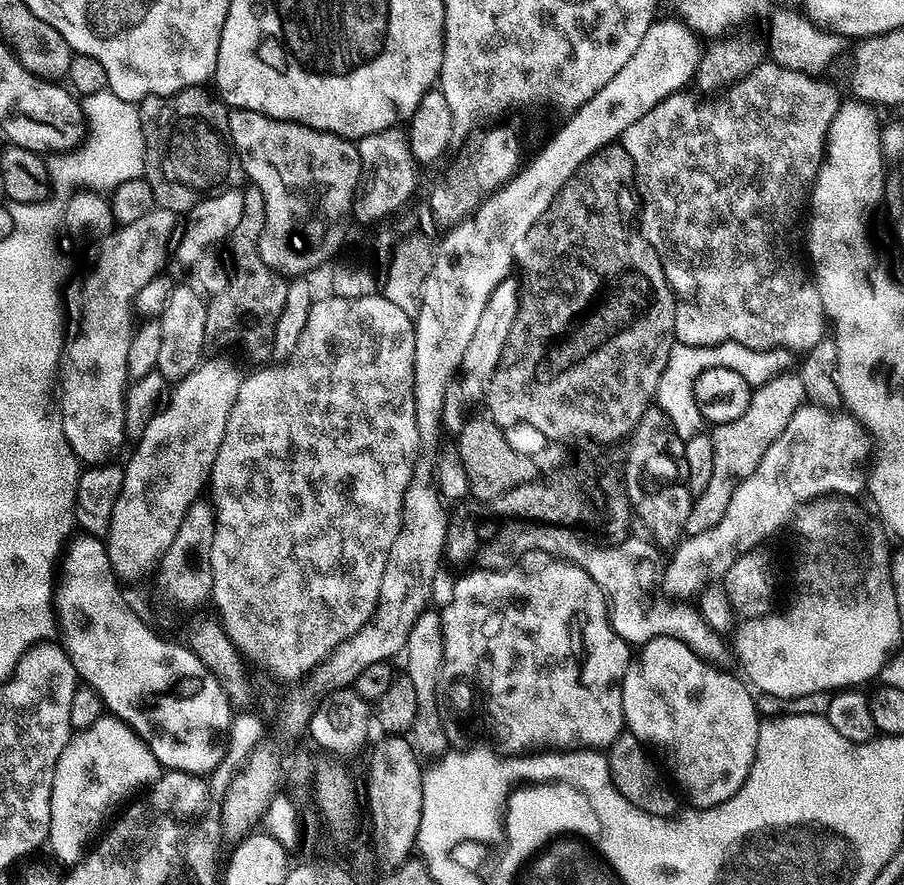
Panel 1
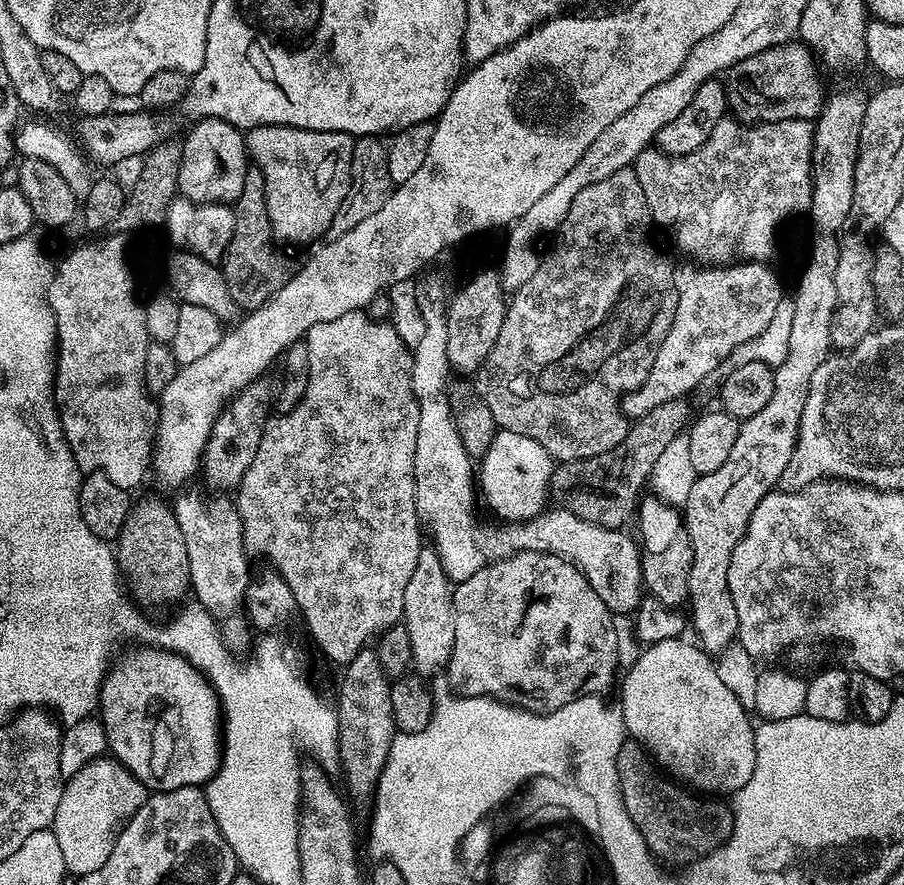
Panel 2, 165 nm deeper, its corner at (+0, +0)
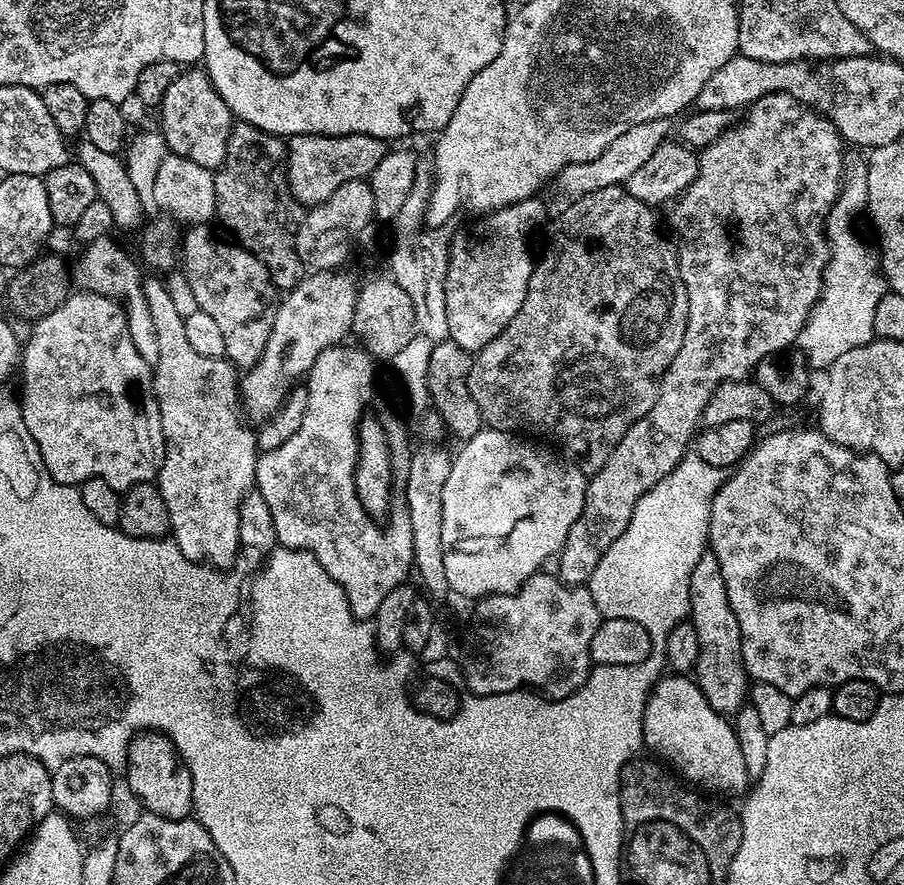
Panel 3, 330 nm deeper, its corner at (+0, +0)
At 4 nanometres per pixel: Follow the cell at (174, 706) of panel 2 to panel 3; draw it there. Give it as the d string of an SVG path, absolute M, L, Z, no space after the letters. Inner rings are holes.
M144 730L132 737L131 744L128 745L128 762L126 773L128 772L128 788L140 799L140 804L145 813L171 820L187 820L193 815L192 807L192 775L180 755L176 752L176 747L172 744L172 739L156 730Z

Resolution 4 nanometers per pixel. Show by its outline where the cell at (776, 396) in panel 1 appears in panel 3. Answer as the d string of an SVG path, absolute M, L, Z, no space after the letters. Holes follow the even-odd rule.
M710 550L701 554L694 572L690 574L690 602L690 623L698 636L698 660L694 669L696 685L710 706L714 706L714 710L723 716L735 717L749 699L750 677L744 668L738 618L734 618L734 610L730 610L730 602L726 598L726 582L722 582L722 570L716 555Z

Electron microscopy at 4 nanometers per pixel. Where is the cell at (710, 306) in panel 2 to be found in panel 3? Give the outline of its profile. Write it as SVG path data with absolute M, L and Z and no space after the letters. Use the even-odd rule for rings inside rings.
M771 92L758 98L750 105L747 112L748 120L742 121L741 124L733 123L714 143L706 146L699 153L700 165L696 180L675 201L674 207L676 209L672 212L673 233L671 232L671 235L674 237L680 277L686 286L686 298L688 299L686 334L682 338L682 346L678 350L678 354L674 354L670 366L664 371L664 377L660 379L660 389L656 395L654 406L650 406L648 413L638 422L634 422L622 434L622 442L618 442L618 446L612 451L610 458L606 458L606 462L597 472L591 473L584 495L582 514L578 514L574 526L570 526L570 534L566 534L566 542L560 547L558 553L558 561L560 560L558 575L565 584L587 585L590 574L594 574L604 551L618 539L622 530L626 530L626 526L630 522L630 514L634 510L638 498L642 498L642 494L646 494L646 490L650 490L658 481L666 478L666 474L670 474L670 470L674 470L674 466L680 464L680 459L689 451L690 445L697 435L700 415L706 402L710 400L712 390L727 380L742 380L751 377L755 373L756 367L762 362L762 358L791 349L799 341L800 332L808 320L808 315L820 303L820 294L824 291L824 268L828 265L828 241L824 234L824 222L834 206L836 195L840 192L844 175L845 141L836 125L823 112L816 112L813 108L806 107L805 104L798 102L785 92Z

